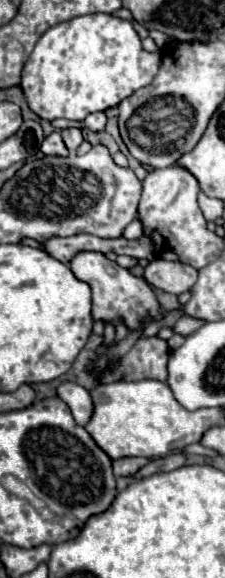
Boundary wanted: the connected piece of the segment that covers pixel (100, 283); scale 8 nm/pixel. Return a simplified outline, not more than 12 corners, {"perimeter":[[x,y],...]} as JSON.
{"perimeter":[[81,251],[69,267],[91,285],[93,319],[137,329],[161,317],[147,281]]}

